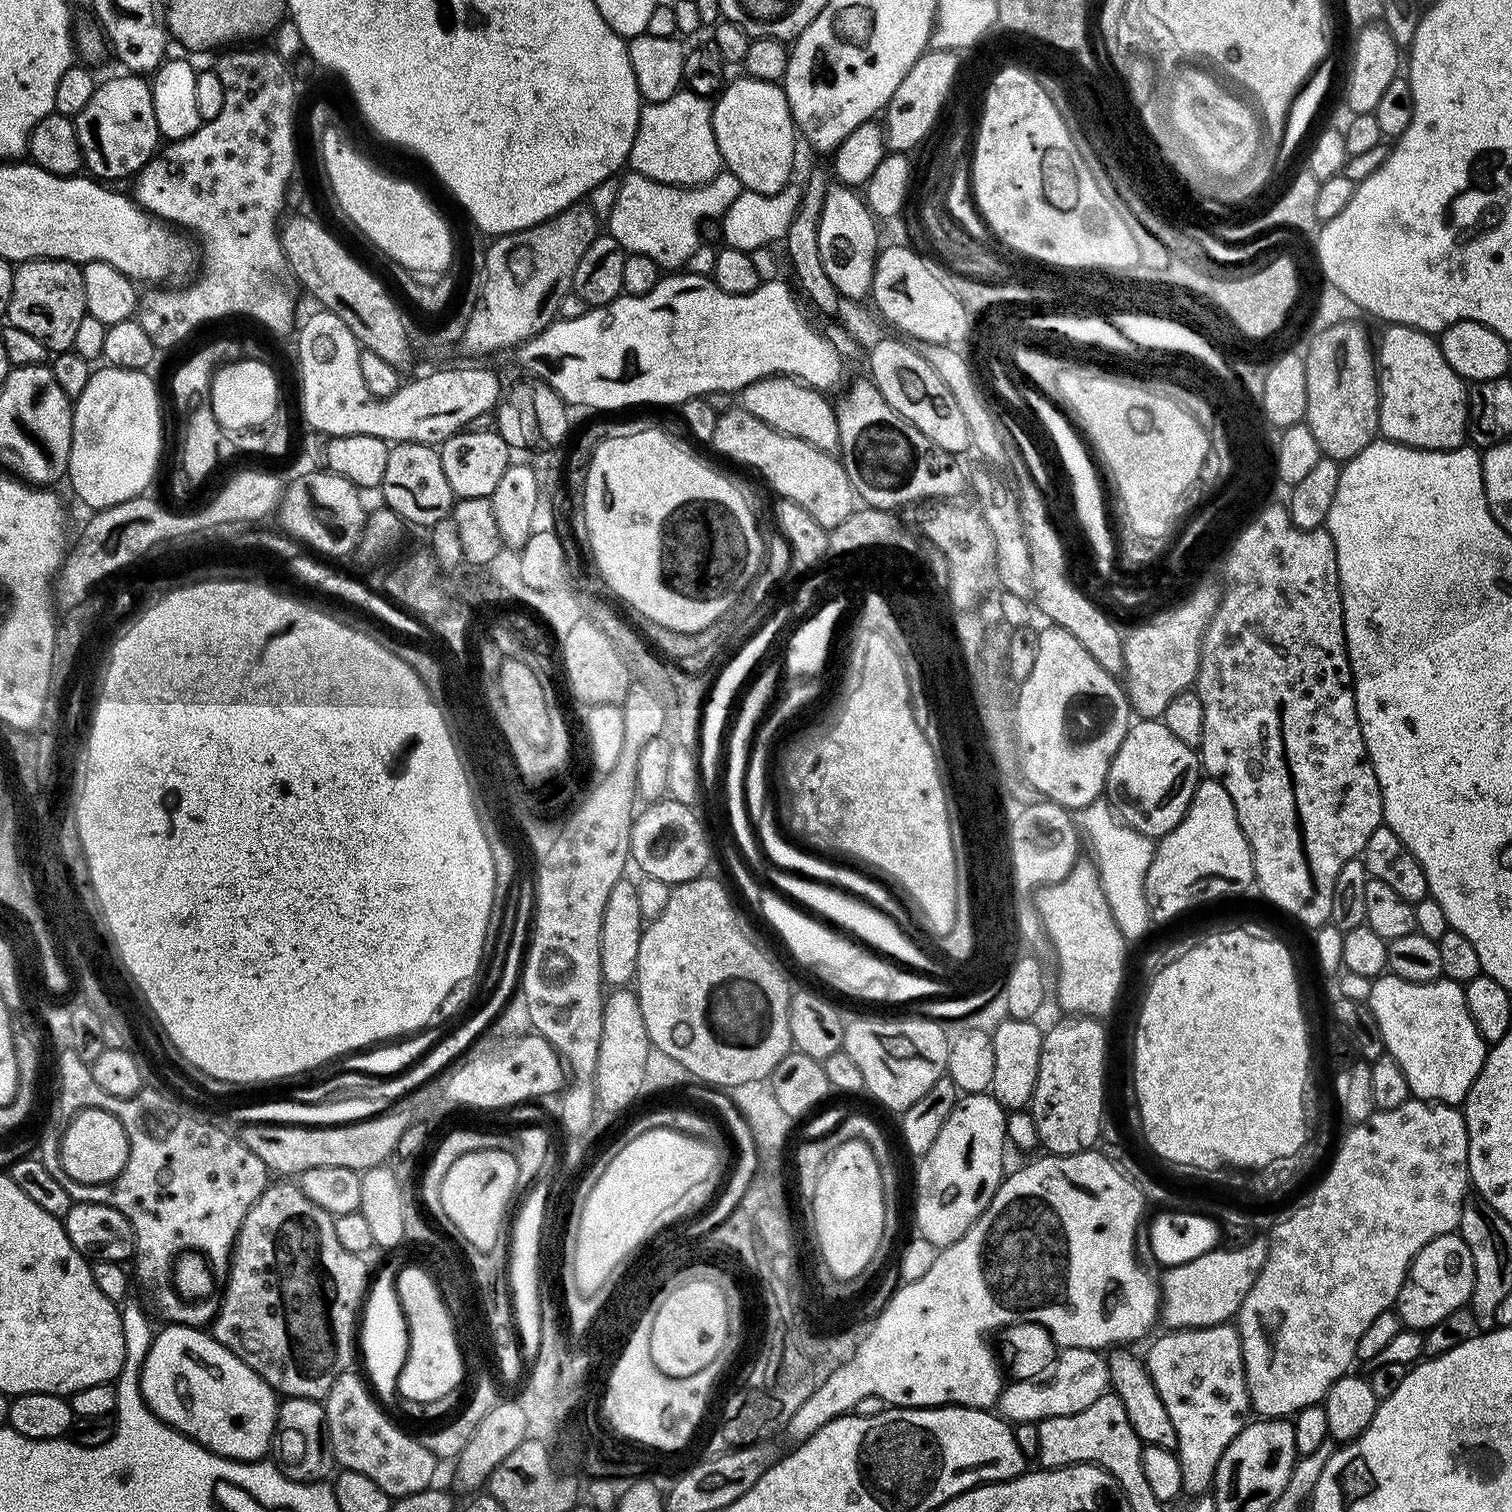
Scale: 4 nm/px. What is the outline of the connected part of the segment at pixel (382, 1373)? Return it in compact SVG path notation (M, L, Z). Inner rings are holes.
M395 1267L384 1268L380 1277L371 1281L362 1305L362 1323L358 1328L358 1348L362 1356L364 1352L364 1364L368 1367L367 1379L371 1391L381 1401L397 1399L396 1380L408 1357L408 1321L404 1318L400 1299L396 1296L396 1273Z

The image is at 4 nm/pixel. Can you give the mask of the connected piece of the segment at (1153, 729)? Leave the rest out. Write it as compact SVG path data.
M1140 718L1129 727L1122 746L1118 746L1110 762L1106 799L1115 815L1129 828L1142 836L1161 838L1182 822L1201 779L1197 749L1174 735L1163 719Z

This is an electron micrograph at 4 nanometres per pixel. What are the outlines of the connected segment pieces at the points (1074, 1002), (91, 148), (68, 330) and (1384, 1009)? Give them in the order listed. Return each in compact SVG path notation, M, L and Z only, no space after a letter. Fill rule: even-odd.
M1076 863L1062 882L1041 887L1035 893L1034 903L1051 944L1051 955L1056 956L1056 964L1060 967L1055 997L1058 1004L1066 1004L1068 1008L1080 1009L1084 1013L1108 1008L1117 981L1126 974L1126 939L1114 920L1095 863Z
M123 74L113 80L97 83L94 98L86 102L86 107L74 117L80 149L84 155L84 168L101 182L116 182L135 177L146 166L146 162L156 155L162 144L158 130L158 118L154 118L154 98L152 85L143 75Z
M25 260L15 265L12 273L12 293L8 303L8 324L26 330L38 338L49 353L67 352L73 347L80 327L86 321L86 290L82 287L81 265L71 260Z
M1381 974L1372 980L1372 992L1366 1003L1378 1022L1380 1039L1384 1041L1387 1055L1396 1059L1398 1066L1402 1066L1402 1074L1406 1074L1409 1093L1417 1100L1463 1105L1470 1094L1470 1086L1474 1086L1482 1070L1489 1049L1470 1018L1463 987L1443 978L1428 984L1415 984L1391 974Z

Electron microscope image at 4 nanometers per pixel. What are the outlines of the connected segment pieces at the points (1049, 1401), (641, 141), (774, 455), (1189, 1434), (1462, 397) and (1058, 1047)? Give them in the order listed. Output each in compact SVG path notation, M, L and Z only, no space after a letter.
M1070 1344L1057 1353L1037 1379L1011 1381L1000 1393L998 1408L1009 1423L1036 1424L1046 1418L1064 1417L1086 1410L1107 1393L1110 1383L1107 1359L1097 1349Z
M689 90L675 92L670 98L666 98L666 102L645 103L640 109L638 130L634 138L634 146L630 146L627 167L648 179L653 179L654 182L682 188L710 183L722 169L718 142L714 138L712 105L713 101L707 95L700 95Z
M733 406L726 412L717 415L717 425L714 426L714 434L710 441L724 456L729 456L732 460L737 460L740 464L745 464L748 468L753 468L756 472L764 475L764 480L777 492L777 497L785 500L793 500L802 510L806 510L823 528L829 530L839 526L854 511L854 489L850 478L846 474L844 467L840 465L839 459L835 455L818 450L798 438L790 438L754 418L754 414L744 411L739 406Z
M1219 1327L1190 1328L1187 1330L1168 1330L1165 1336L1160 1336L1148 1348L1146 1367L1152 1374L1152 1381L1167 1406L1170 1422L1174 1422L1176 1431L1175 1453L1180 1458L1182 1466L1182 1486L1184 1492L1204 1494L1211 1489L1212 1475L1216 1473L1218 1462L1230 1446L1234 1437L1244 1429L1246 1417L1250 1412L1248 1395L1248 1380L1244 1372L1241 1353L1228 1349L1228 1340Z
M1388 324L1378 340L1378 379L1380 382L1380 430L1383 439L1421 448L1424 452L1449 452L1465 447L1468 434L1468 388L1442 354L1435 335L1408 328L1404 324Z
M1057 1019L1052 1029L1044 1032L1042 1042L1042 1058L1038 1058L1038 1082L1034 1086L1034 1094L1030 1111L1034 1118L1034 1126L1038 1126L1039 1147L1053 1156L1073 1156L1097 1147L1096 1139L1102 1133L1100 1126L1101 1113L1105 1108L1100 1105L1100 1073L1103 1055L1103 1037L1100 1028L1087 1020L1071 1020L1065 1023Z

